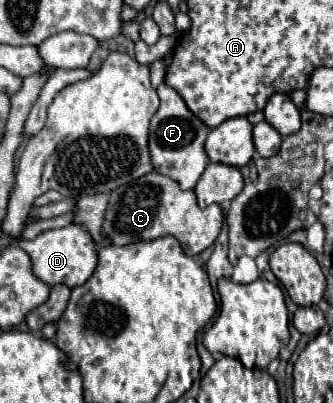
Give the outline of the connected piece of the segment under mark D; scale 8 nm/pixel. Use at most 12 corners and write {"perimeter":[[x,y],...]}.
{"perimeter":[[74,224],[20,246],[50,286],[82,286],[98,264],[90,232]]}

